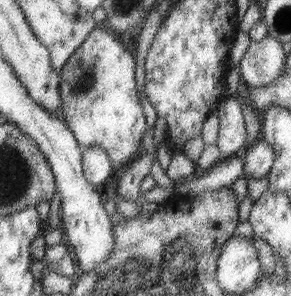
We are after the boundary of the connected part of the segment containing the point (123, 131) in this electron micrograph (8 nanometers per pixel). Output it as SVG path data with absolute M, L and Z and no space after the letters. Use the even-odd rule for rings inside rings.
M98 25L88 35L82 47L72 55L59 72L60 98L64 108L64 120L70 125L71 131L82 146L104 148L111 157L112 164L116 164L118 170L128 168L128 162L138 154L140 150L140 138L146 130L146 116L142 112L138 90L136 90L136 78L134 78L134 56L132 52L110 32L100 30Z

